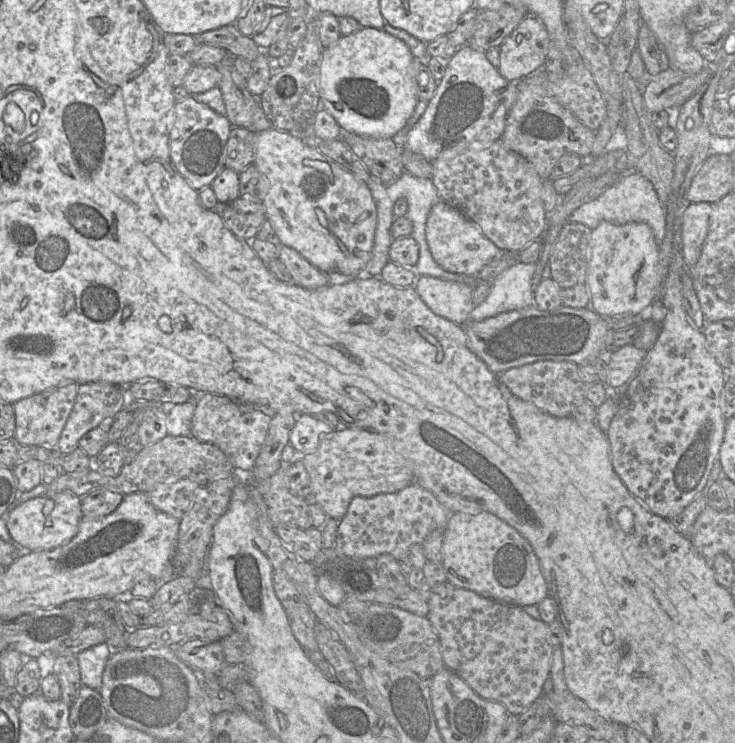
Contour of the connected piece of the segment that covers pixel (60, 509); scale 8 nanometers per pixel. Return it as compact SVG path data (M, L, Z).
M58 492L11 507L5 521L12 542L23 551L33 552L52 550L68 543L77 534L81 518L81 498L71 492Z

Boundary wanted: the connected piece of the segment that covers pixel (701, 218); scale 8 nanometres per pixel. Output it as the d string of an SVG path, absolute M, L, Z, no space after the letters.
M687 203L682 215L683 256L687 267L698 260L709 229L712 203Z

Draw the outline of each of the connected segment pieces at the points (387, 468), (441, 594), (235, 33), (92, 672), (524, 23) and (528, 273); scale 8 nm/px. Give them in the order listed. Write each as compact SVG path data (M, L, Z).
M366 429L334 430L314 452L306 454L302 462L310 477L311 500L320 505L329 518L336 520L343 518L356 496L398 492L414 481L411 467L394 449L391 438Z
M448 581L442 583L436 588L433 588L430 599L427 602L429 611L426 617L438 635L445 668L456 673L475 691L475 693L477 693L483 699L503 704L510 714L516 716L526 711L541 695L543 695L543 684L548 676L550 676L553 652L553 647L548 642L548 624L543 622L541 619L536 620L532 618L523 610L522 607L508 605L502 602L485 598L471 590L456 587Z
M235 25L223 26L194 37L198 44L222 48L232 58L243 58L249 62L253 62L263 52L251 37L242 35Z
M104 642L76 655L82 685L97 691L100 690L105 665L111 654L112 650Z
M527 15L499 47L499 73L510 82L518 82L538 72L543 68L550 42L544 24Z
M537 262L513 263L492 281L488 297L474 306L469 314L469 321L482 321L503 312L533 305L532 277L536 269Z

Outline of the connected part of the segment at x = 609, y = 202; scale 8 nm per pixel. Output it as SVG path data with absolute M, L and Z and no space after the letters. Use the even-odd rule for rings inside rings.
M635 171L622 175L616 183L610 186L599 197L583 203L568 218L568 222L582 223L591 230L603 221L617 225L630 222L645 223L651 227L655 239L659 244L665 237L665 207L661 204L652 183Z

